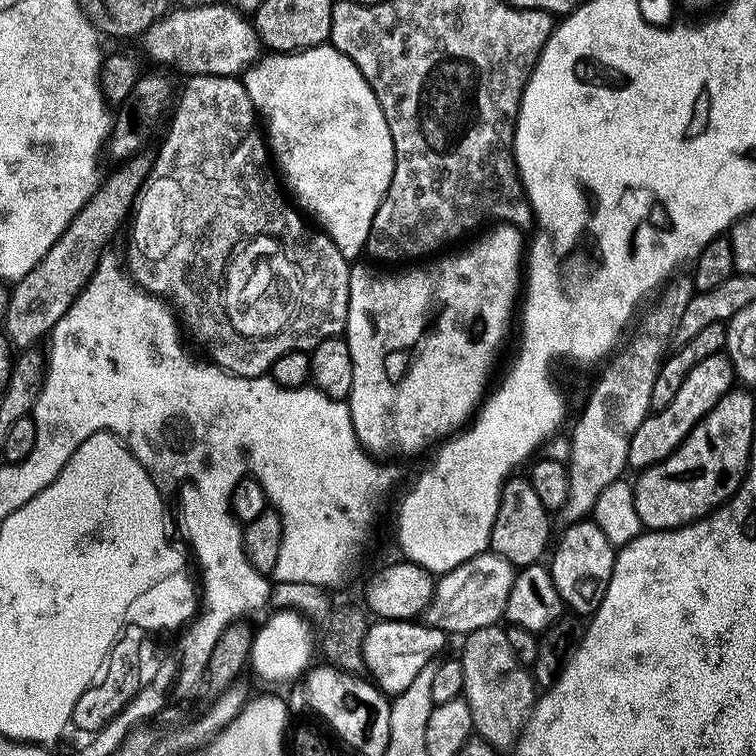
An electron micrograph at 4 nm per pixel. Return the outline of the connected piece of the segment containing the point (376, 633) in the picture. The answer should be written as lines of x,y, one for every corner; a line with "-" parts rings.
377,619
369,623
366,642
362,642
367,675
385,696
391,698
402,694
402,690
406,690
406,686
418,678
422,666
433,663
441,655
439,652
447,640
450,640
449,633
423,622

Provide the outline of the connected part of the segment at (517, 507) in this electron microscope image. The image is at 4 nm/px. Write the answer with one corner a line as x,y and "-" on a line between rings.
513,474
504,481
504,485
500,491
498,514
494,514
494,526
492,527
490,538
488,539
491,551
496,552
502,558
506,558
506,562
510,562
512,567
517,570
526,568
531,564
541,563
541,561
545,559
546,553
550,548
550,541
553,539
552,524
548,521
551,520
550,514
546,510
546,506
542,506
541,500
534,490
534,486
530,486
527,475
519,475
520,474

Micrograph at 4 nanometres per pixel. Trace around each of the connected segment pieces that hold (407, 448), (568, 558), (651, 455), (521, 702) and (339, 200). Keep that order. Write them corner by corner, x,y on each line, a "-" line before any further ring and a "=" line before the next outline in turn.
500,222
480,234
485,234
485,236
477,235
475,237
477,240
469,248
462,249
457,256
441,255
439,258
429,259
419,266
408,266
403,270
379,272
378,269
371,268
371,266
376,267
371,263
368,265
356,262
351,265
346,339
350,346
350,358
354,362
354,386
350,386
350,394
346,403
350,410
350,418
354,422
356,436
360,439
360,445
373,457
412,456
415,452
422,451
423,448
431,449
437,442
461,431
475,416
477,408
480,407
489,391
488,379
491,378
492,371
496,368
496,359
499,358
500,351
503,350
504,343
508,340
508,335
511,332
513,335
514,332
514,317
517,315
518,301
522,296
522,269
526,264
526,236
520,232
523,231
517,225
511,222
=
592,518
574,521
564,529
560,541
558,536
550,552
550,571
554,586
569,613
581,618
591,618
598,606
602,606
602,598
606,598
606,586
610,586
610,578
614,574
618,548
606,538
606,534
=
723,351
715,352
690,370
669,406
653,411
630,440
628,466
643,470
666,459
688,437
690,430
721,401
735,383
732,360
=
500,624
482,626
482,630
474,630
463,637
464,649
458,652
462,662
462,678
464,679
464,701
470,706
470,718
475,735
481,736
490,746
498,750
508,750
520,738
520,732
532,713
532,707
538,699
538,685
529,669
515,656
515,652
507,638
506,631
=
331,43
319,44
316,48
307,48
305,52
265,55
257,60
247,72
243,73
242,79
250,94
250,102
256,107
259,119
266,129
266,143
278,165
279,175
282,177
287,191
291,193
294,200
294,195
296,195
297,201
295,200
295,203
305,213
313,212
314,215
320,216
319,227
327,232
328,237
334,242
334,246
338,246
338,250
348,261
355,261
359,257
356,255
362,252
368,243
370,222
374,218
374,214
378,214
378,206
390,186
390,178
394,174
394,162
396,161
394,142
390,138
390,126
386,126
386,114
382,110
374,90
368,85
366,78
362,78
358,66
354,66
354,62
350,62
350,58
346,58
346,54
342,54
337,48
332,47

